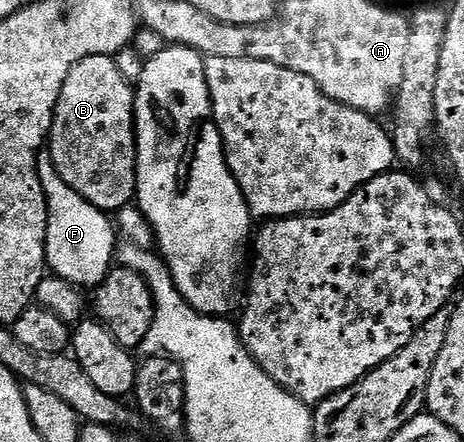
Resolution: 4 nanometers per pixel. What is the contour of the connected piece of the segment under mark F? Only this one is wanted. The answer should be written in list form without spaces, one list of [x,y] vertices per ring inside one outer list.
[[[41,152],[40,156],[36,158],[36,162],[38,163],[40,182],[46,191],[46,199],[48,200],[47,268],[55,276],[66,279],[71,285],[77,287],[101,285],[109,271],[114,268],[114,258],[118,253],[118,233],[114,228],[113,218],[105,210],[94,207],[94,203],[82,199],[82,195],[78,195],[78,191],[74,191],[74,187],[66,187],[66,183],[62,183],[62,179],[52,162],[51,153]]]

